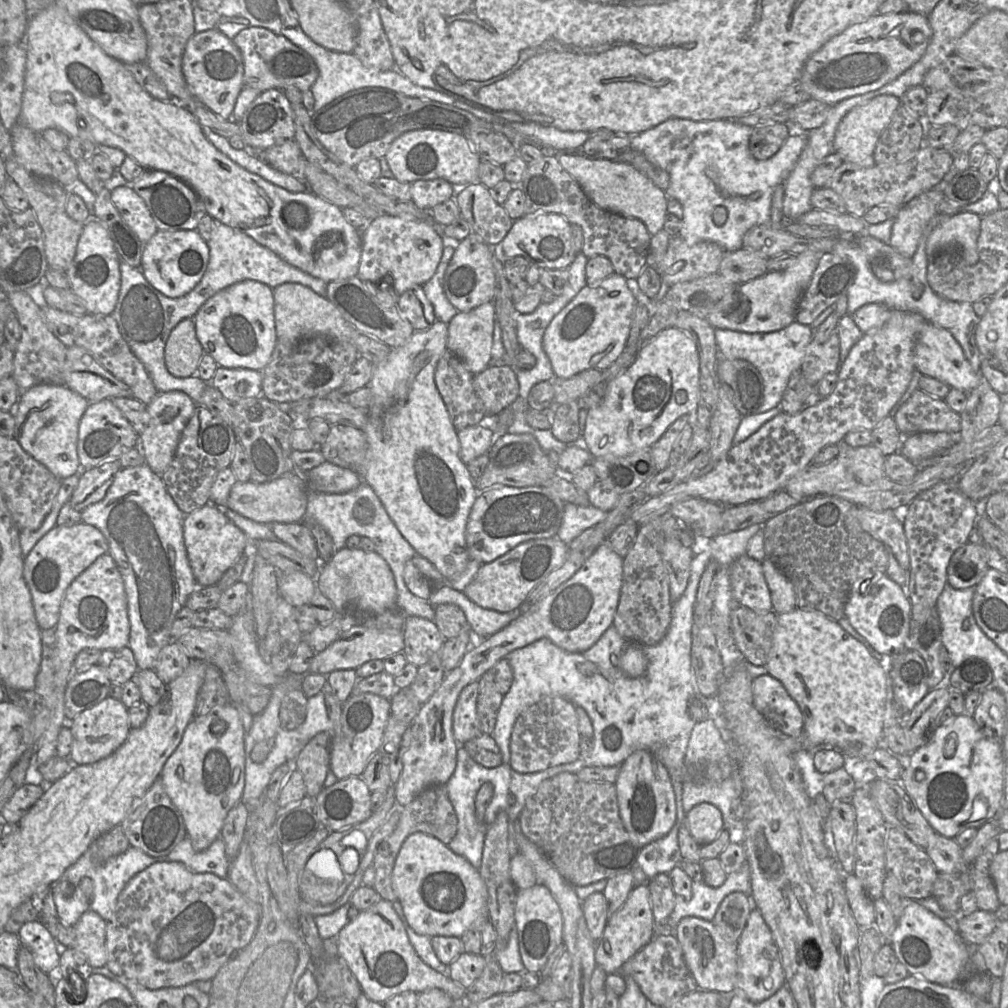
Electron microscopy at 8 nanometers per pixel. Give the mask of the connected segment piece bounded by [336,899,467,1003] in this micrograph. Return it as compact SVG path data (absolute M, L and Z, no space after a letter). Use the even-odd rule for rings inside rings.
M380 899L361 910L340 930L336 941L338 956L356 977L362 993L373 1001L384 1003L400 993L420 993L432 988L444 991L454 1000L465 999L467 988L453 981L447 973L439 973L418 956L392 902Z

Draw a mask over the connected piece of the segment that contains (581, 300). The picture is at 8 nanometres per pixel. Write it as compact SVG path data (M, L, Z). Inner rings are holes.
M613 273L595 286L585 286L550 322L543 336L543 349L548 356L554 375L568 379L589 369L605 370L626 348L637 300L628 287L627 279Z

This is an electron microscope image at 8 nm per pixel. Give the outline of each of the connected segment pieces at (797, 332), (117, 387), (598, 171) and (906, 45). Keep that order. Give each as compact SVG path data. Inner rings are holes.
M796 321L786 328L771 333L745 333L726 329L715 329L715 340L721 357L727 360L741 359L751 363L760 373L764 383L763 402L753 414L764 413L779 407L790 379L800 372L808 344L814 329Z
M80 346L67 347L64 384L89 403L116 397L132 397L128 385L100 365L90 351Z
M581 152L561 154L558 161L599 208L640 220L651 236L663 229L665 216L668 213L668 196L631 165L615 160L591 158Z
M918 13L875 14L834 36L805 61L797 82L811 99L835 105L892 82L925 53L932 38L927 16Z

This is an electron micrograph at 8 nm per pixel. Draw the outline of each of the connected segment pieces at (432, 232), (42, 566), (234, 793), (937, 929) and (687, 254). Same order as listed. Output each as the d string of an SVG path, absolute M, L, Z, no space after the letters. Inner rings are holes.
M381 214L369 221L362 233L362 254L357 276L362 281L389 280L398 295L424 285L434 275L441 260L444 237L430 222Z
M79 522L71 526L56 525L48 531L24 559L23 576L32 596L37 623L41 630L55 629L60 607L69 585L101 555L108 553L109 545L103 533L95 526Z
M232 702L213 707L206 715L194 715L186 727L179 745L160 772L164 790L180 812L185 824L186 835L197 852L207 849L220 836L229 810L241 800L245 784L245 734L239 713ZM212 723L223 725L224 731L219 735L214 735L210 730Z
M912 900L903 910L889 940L898 962L903 964L911 975L941 985L957 985L960 974L969 961L970 945L966 943L954 925L923 907L917 900Z
M679 236L672 237L672 238L670 237L670 242L669 242L669 245L668 245L666 254L665 254L663 260L661 261L661 263L659 264L659 266L657 267L657 273L660 275L661 281L668 284L669 287L673 286L677 283L689 282L689 281L693 281L695 279L702 278L702 277L705 277L705 276L708 276L708 275L711 275L711 274L716 274L716 273L718 273L719 266L720 266L721 260L722 260L725 252L732 252L732 251L724 251L724 249L722 249L719 245L712 243L712 242L700 242L700 243L697 243L697 244L694 244L694 245L688 245Z

